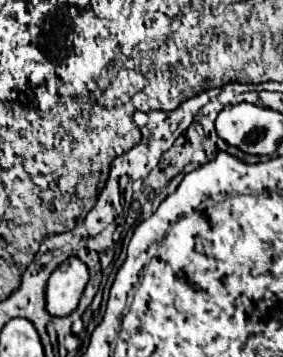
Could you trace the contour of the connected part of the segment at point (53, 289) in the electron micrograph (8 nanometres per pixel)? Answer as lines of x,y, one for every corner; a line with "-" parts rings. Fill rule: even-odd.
71,256
59,264
47,282
47,310
51,316
71,314
77,308
87,282
89,270
81,258

